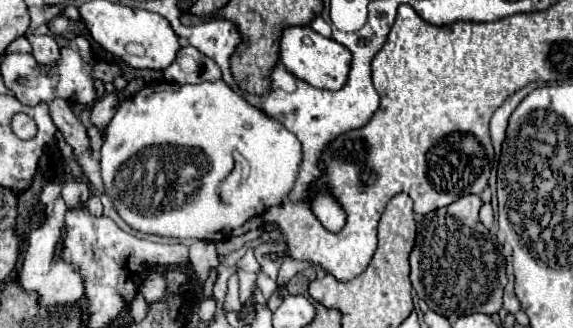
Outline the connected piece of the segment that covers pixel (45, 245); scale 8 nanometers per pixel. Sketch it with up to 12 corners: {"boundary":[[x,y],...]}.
{"boundary":[[68,207],[32,230],[18,283],[42,307],[72,305],[84,289],[72,265],[54,259]]}

